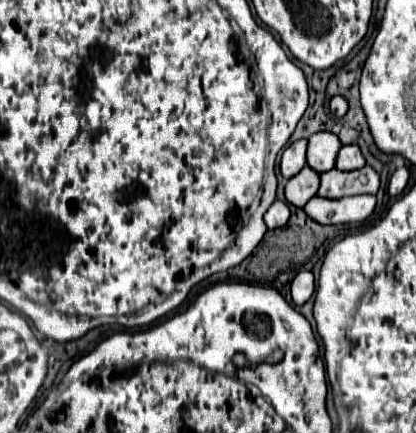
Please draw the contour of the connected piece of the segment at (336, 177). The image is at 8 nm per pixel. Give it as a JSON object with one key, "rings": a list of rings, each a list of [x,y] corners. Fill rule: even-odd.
{"rings":[[[364,166],[352,172],[342,172],[334,168],[322,174],[318,196],[344,198],[356,194],[376,194],[378,188],[380,188],[380,176],[372,166]]]}

